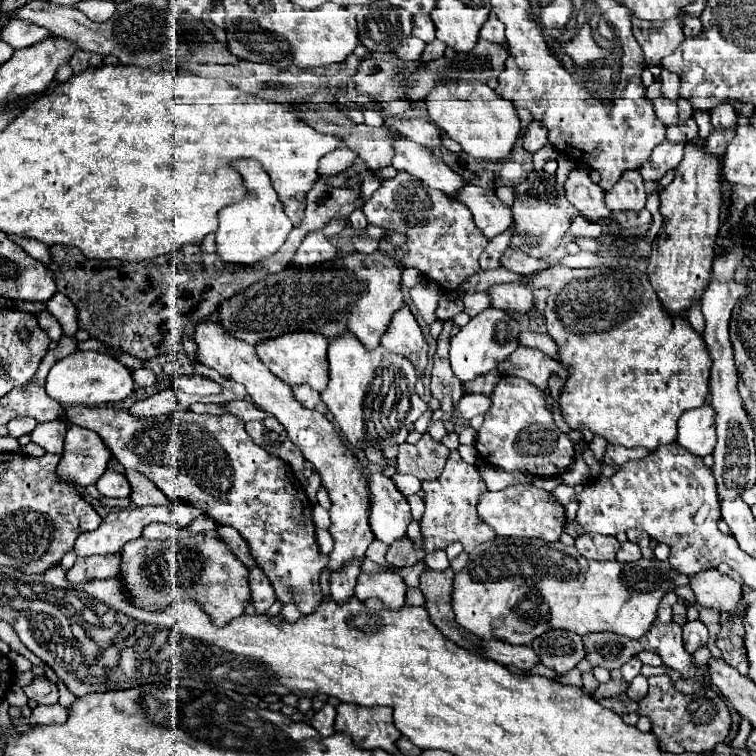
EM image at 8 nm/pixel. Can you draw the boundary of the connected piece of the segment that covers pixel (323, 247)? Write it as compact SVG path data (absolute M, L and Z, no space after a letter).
M318 231L318 233L310 233L302 241L292 261L292 267L310 267L310 265L332 261L336 257L338 257L338 249L324 237L322 231Z

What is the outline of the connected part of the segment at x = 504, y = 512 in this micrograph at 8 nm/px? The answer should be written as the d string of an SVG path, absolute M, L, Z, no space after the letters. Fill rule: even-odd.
M512 485L494 493L486 491L484 495L480 495L476 511L480 521L490 525L496 535L502 537L538 537L542 541L558 541L566 525L564 507L552 493L534 485Z

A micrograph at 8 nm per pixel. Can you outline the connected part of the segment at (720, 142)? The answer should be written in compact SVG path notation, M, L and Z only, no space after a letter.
M714 129L706 141L710 153L716 153L722 157L722 151L726 151L726 145L732 141L734 131L732 129Z

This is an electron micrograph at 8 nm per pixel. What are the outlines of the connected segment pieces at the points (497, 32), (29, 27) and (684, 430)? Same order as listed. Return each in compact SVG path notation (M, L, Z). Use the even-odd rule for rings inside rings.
M488 15L488 21L482 25L480 37L482 39L488 39L488 41L504 43L506 37L504 37L504 25L502 25L502 21L498 21L494 15Z
M10 19L4 29L2 29L2 41L6 41L8 45L12 45L14 49L24 49L30 47L38 41L44 41L48 37L54 37L48 29L38 27L30 21L24 19Z
M706 401L706 405L698 407L698 409L690 409L686 411L680 421L678 421L678 439L676 443L680 447L684 447L686 451L690 451L696 457L706 457L714 451L716 445L716 431L714 431L714 411L710 409L710 401Z

